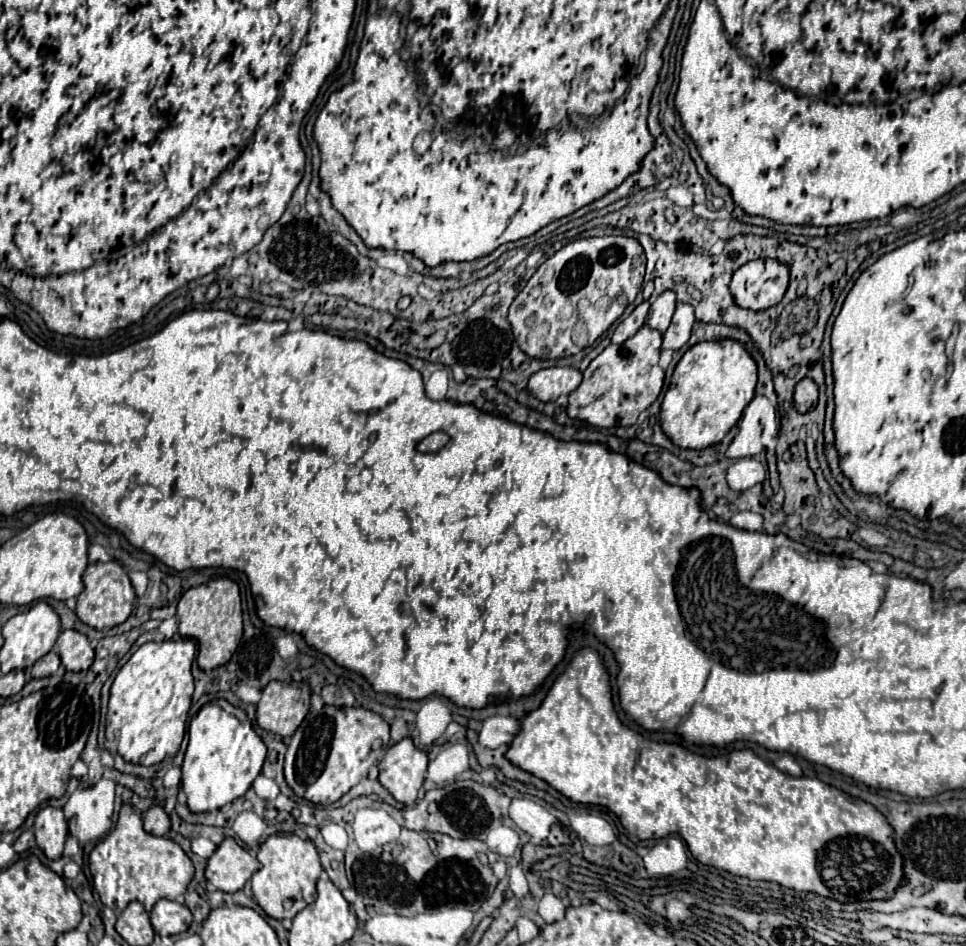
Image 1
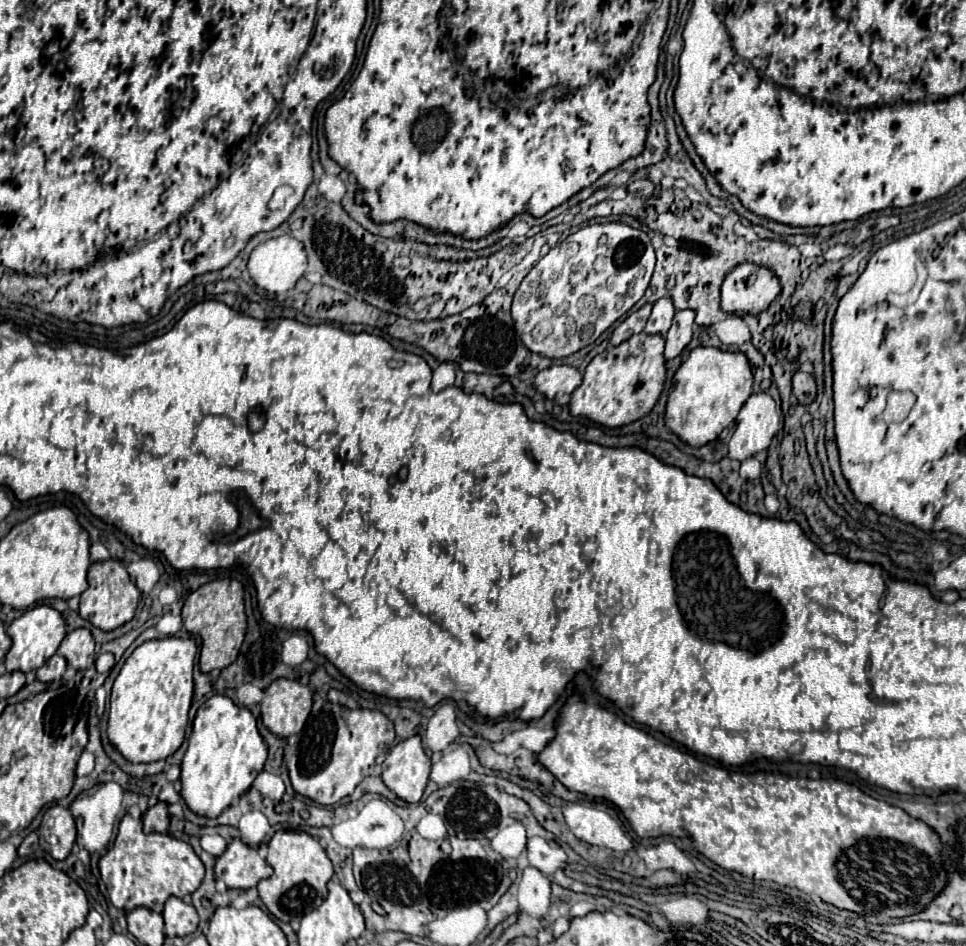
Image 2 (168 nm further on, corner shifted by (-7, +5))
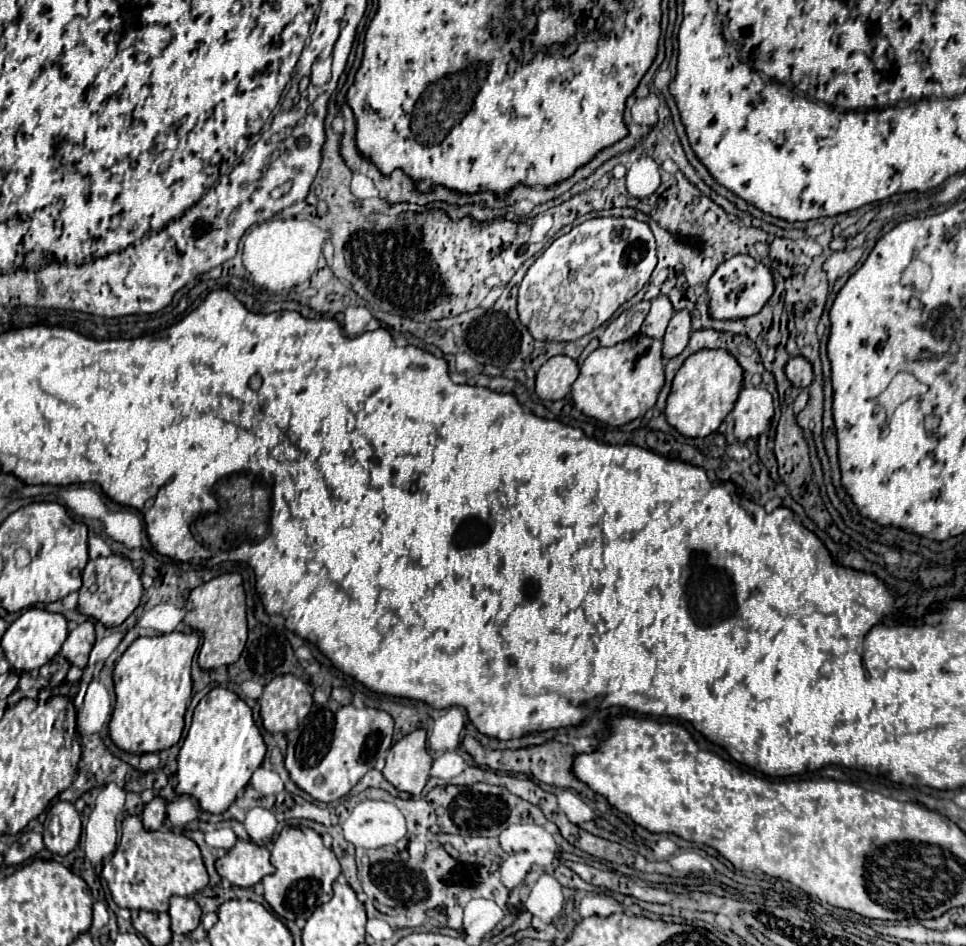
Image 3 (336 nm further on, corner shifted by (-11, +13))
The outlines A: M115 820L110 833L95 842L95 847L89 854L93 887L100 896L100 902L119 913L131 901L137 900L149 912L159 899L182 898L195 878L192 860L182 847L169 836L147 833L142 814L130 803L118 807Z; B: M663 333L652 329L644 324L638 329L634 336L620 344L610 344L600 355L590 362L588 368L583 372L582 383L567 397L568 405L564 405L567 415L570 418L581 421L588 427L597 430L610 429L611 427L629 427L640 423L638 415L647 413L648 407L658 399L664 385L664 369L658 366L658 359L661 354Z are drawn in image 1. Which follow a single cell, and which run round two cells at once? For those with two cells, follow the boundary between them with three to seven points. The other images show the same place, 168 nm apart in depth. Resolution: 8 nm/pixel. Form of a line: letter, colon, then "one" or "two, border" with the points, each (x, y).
A: one
B: one

